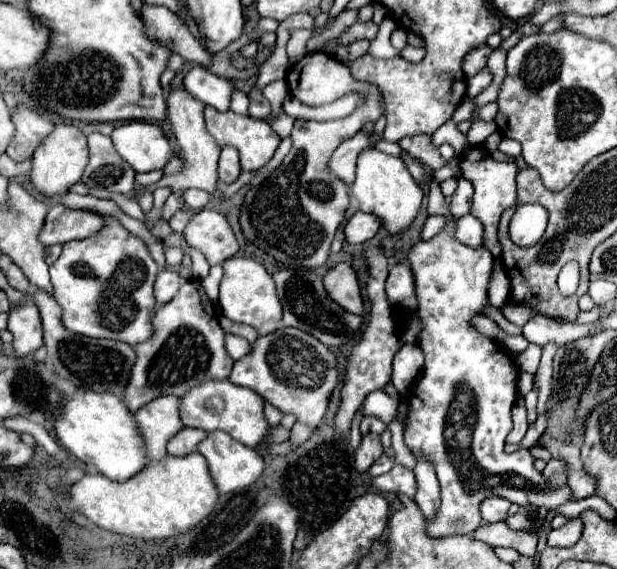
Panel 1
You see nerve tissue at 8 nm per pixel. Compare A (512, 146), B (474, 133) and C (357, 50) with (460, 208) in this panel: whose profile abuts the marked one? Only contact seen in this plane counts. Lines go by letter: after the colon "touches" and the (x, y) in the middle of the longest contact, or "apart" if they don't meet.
A: apart
B: apart
C: apart

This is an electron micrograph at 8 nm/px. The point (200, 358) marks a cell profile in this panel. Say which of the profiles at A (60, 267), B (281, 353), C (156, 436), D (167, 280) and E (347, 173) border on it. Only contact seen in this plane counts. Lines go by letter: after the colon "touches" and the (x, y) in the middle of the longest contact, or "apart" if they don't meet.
A: touches (153, 328)
B: touches (231, 370)
C: touches (156, 399)
D: touches (173, 296)
E: apart

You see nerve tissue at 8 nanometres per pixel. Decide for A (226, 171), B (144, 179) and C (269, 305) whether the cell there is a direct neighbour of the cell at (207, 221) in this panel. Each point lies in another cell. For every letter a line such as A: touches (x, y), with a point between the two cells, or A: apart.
A: apart
B: apart
C: touches (229, 258)

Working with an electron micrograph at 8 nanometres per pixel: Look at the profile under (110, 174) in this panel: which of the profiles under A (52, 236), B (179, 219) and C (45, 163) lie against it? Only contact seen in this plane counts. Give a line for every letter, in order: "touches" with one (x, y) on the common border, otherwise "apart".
A: apart
B: apart
C: touches (87, 157)

